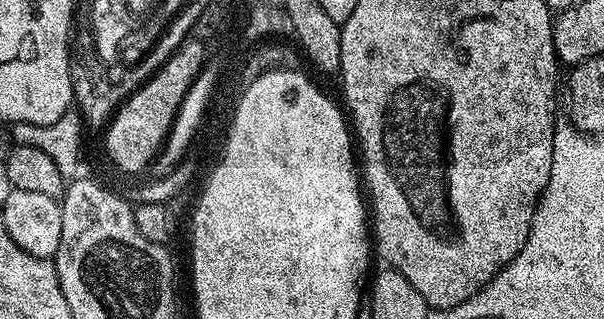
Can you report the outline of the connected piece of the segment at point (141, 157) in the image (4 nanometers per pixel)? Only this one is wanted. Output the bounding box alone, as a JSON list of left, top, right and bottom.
[106,48,199,172]

